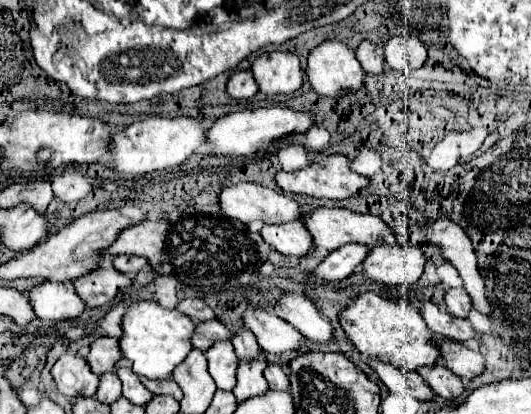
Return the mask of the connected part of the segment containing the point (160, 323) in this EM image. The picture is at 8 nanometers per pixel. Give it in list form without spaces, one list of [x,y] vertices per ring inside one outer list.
[[[139,300],[129,304],[123,316],[123,336],[119,338],[119,348],[127,360],[133,364],[137,376],[147,378],[171,378],[173,368],[185,360],[191,346],[191,334],[195,324],[177,310],[167,310],[155,300]]]

